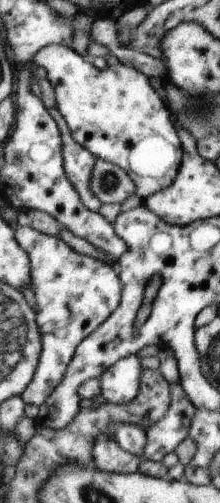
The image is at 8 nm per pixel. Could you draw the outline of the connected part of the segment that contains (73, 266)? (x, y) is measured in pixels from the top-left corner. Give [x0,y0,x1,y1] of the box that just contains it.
[16,226,124,407]

